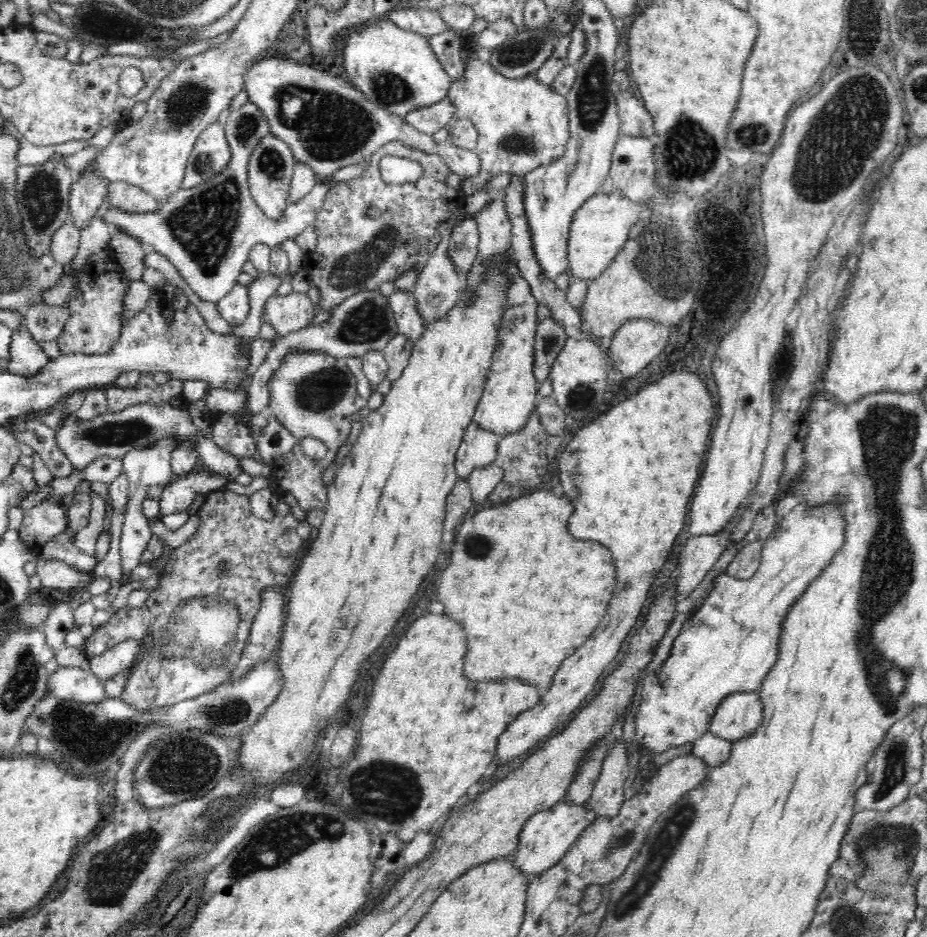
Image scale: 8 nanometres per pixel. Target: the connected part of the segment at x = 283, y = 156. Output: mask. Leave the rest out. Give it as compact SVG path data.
M270 131L258 140L258 144L254 146L254 150L248 158L247 183L252 198L269 218L280 218L284 214L284 210L288 208L287 194L293 168L294 159L292 159L292 151L288 149L288 144L279 140Z

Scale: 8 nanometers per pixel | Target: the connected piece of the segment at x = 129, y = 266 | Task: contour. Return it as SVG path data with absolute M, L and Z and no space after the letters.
M120 231L112 232L112 242L109 242L109 251L114 253L114 261L125 274L128 281L141 280L144 269L144 260L147 256L142 244L129 238Z

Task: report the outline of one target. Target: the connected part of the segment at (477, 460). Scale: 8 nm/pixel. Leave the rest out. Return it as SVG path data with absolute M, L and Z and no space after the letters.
M472 421L466 428L455 454L455 469L458 477L466 479L474 468L490 464L499 460L497 446L499 436L486 430L476 421Z

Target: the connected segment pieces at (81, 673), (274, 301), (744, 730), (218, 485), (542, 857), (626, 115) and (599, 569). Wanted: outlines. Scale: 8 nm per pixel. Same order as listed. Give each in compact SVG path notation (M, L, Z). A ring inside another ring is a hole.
M59 667L56 672L48 673L47 691L61 699L97 703L106 697L103 681L90 670L80 667Z
M292 291L286 296L277 293L270 296L265 303L265 317L262 310L261 321L276 328L272 346L289 332L308 328L315 310L308 293Z
M758 691L733 693L722 700L711 718L709 732L724 740L752 736L764 722L764 705Z
M197 471L171 480L165 485L161 494L160 510L156 519L184 512L198 491L208 495L216 490L224 489L230 481L234 481L234 475L199 474Z
M566 799L533 814L527 820L527 824L520 834L520 842L518 842L514 852L514 863L522 871L526 871L530 877L534 873L556 864L556 861L560 860L560 857L564 856L564 853L572 846L577 836L580 836L590 824L588 822L588 811L589 806L587 803L576 805L576 803L570 803Z
M616 89L619 120L622 122L623 136L648 137L656 139L656 129L652 115L644 113L644 106L631 96L630 90Z
M540 490L540 492L530 492L528 496L516 498L512 502L502 502L484 508L480 512L471 512L464 518L456 530L456 542L450 550L450 562L448 566L440 572L436 590L440 602L446 606L446 614L450 618L456 618L464 632L466 632L466 656L464 656L464 674L474 680L488 680L488 678L500 678L500 676L516 677L520 680L528 680L534 686L548 686L552 674L557 671L558 666L566 656L570 656L588 636L592 630L598 626L602 616L606 614L608 602L614 594L614 584L616 584L616 570L612 564L612 556L606 548L600 548L600 544L592 542L580 542L572 538L566 530L566 520L572 514L572 502L566 496L556 496L554 492Z

